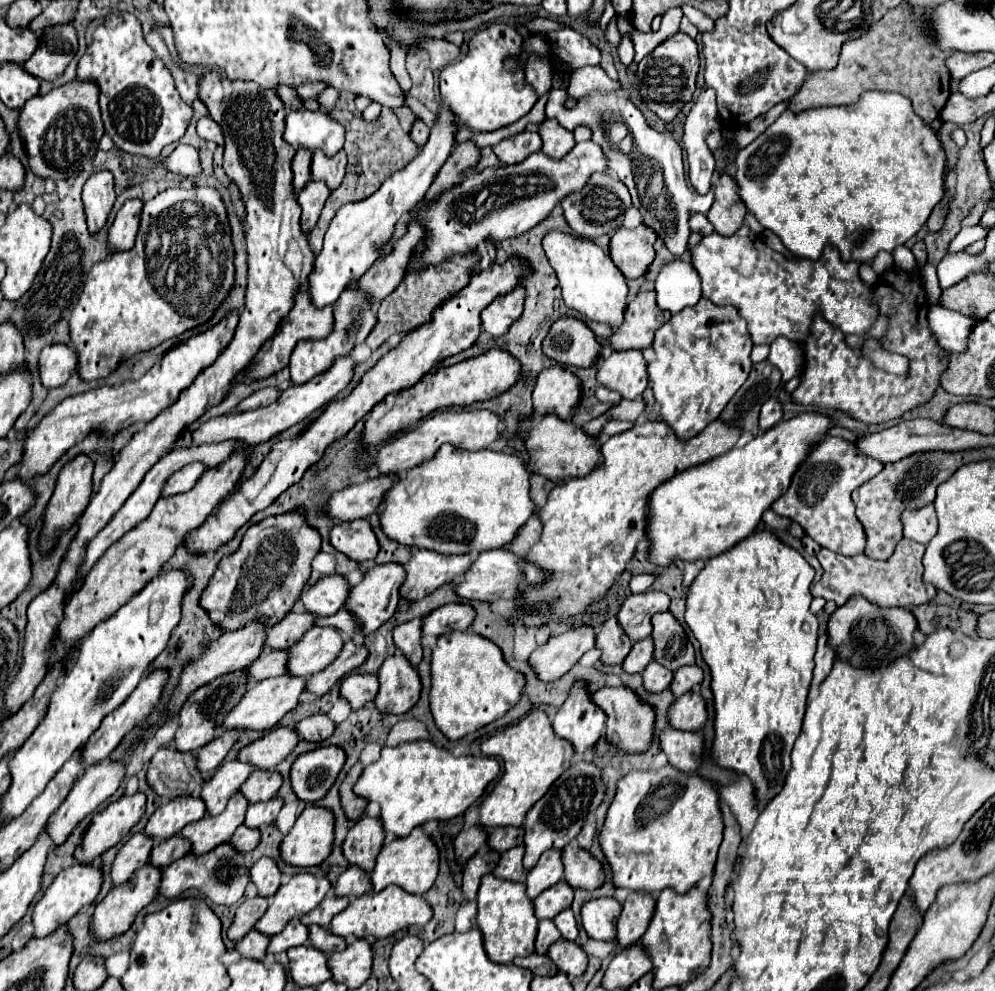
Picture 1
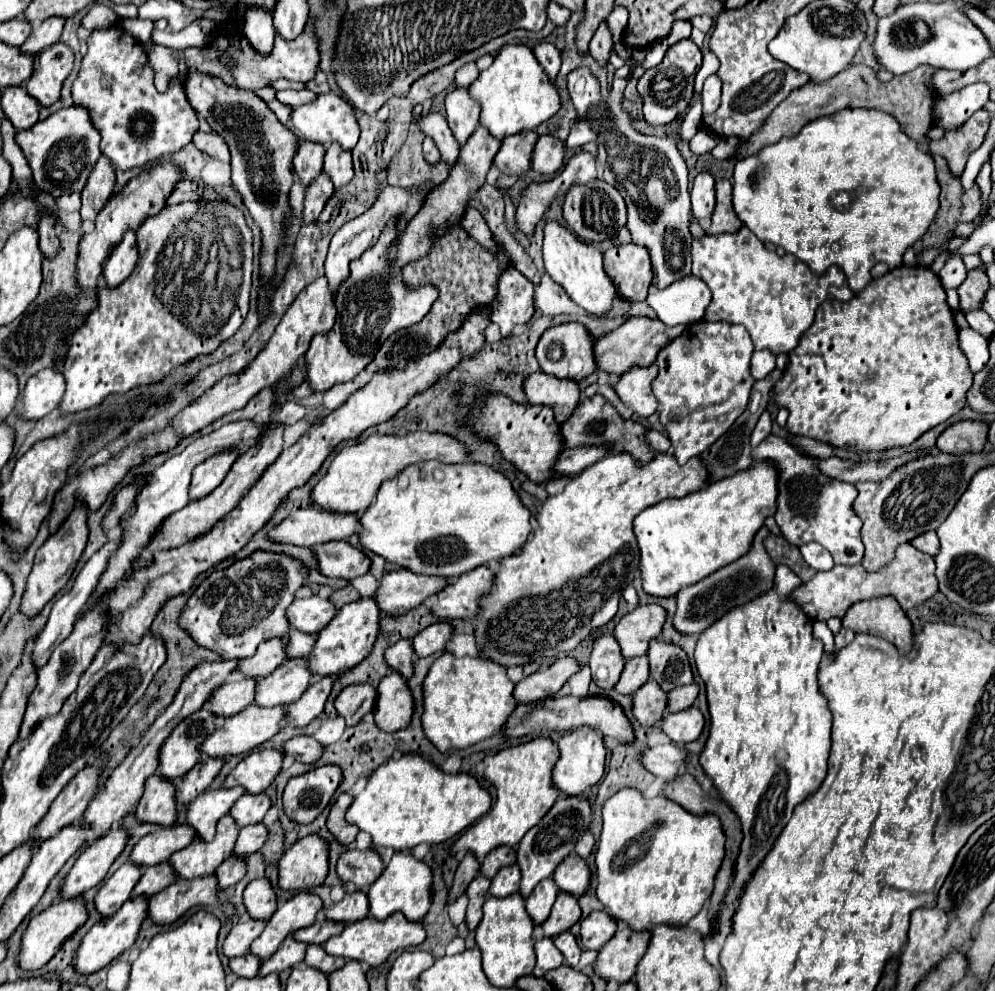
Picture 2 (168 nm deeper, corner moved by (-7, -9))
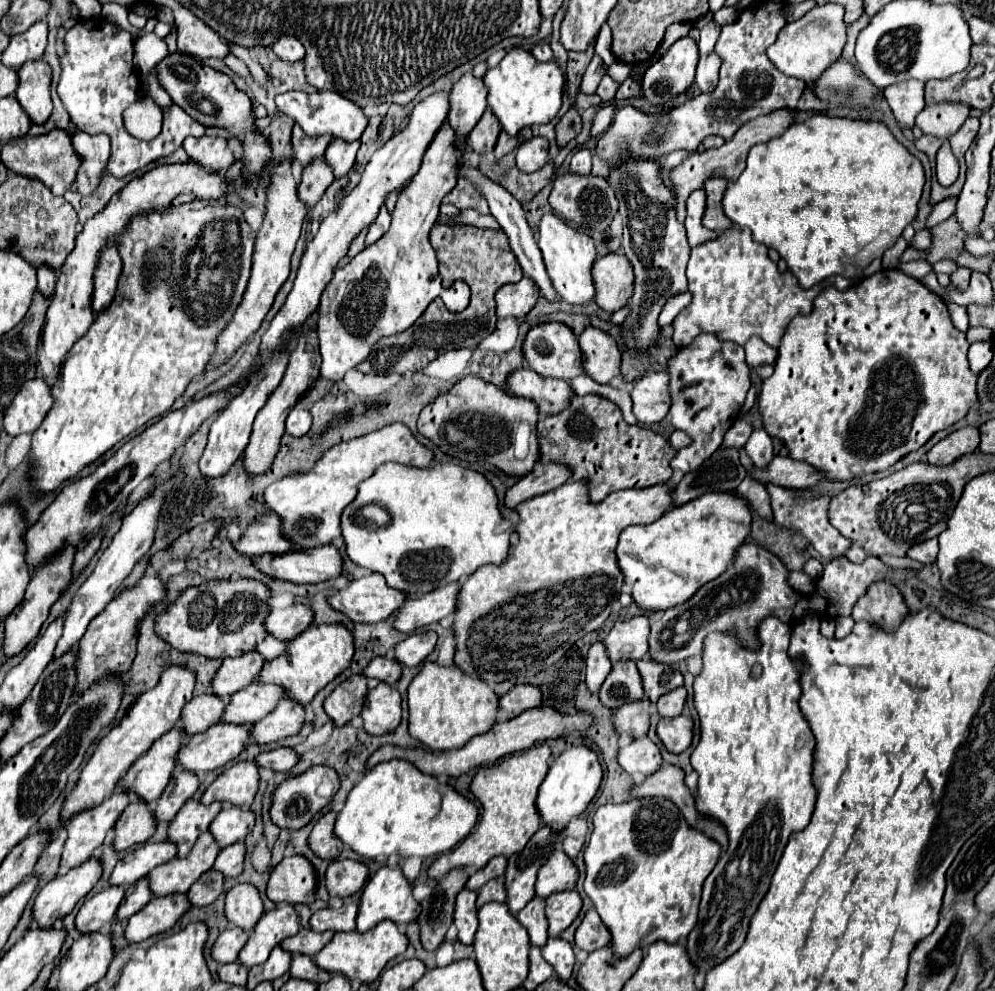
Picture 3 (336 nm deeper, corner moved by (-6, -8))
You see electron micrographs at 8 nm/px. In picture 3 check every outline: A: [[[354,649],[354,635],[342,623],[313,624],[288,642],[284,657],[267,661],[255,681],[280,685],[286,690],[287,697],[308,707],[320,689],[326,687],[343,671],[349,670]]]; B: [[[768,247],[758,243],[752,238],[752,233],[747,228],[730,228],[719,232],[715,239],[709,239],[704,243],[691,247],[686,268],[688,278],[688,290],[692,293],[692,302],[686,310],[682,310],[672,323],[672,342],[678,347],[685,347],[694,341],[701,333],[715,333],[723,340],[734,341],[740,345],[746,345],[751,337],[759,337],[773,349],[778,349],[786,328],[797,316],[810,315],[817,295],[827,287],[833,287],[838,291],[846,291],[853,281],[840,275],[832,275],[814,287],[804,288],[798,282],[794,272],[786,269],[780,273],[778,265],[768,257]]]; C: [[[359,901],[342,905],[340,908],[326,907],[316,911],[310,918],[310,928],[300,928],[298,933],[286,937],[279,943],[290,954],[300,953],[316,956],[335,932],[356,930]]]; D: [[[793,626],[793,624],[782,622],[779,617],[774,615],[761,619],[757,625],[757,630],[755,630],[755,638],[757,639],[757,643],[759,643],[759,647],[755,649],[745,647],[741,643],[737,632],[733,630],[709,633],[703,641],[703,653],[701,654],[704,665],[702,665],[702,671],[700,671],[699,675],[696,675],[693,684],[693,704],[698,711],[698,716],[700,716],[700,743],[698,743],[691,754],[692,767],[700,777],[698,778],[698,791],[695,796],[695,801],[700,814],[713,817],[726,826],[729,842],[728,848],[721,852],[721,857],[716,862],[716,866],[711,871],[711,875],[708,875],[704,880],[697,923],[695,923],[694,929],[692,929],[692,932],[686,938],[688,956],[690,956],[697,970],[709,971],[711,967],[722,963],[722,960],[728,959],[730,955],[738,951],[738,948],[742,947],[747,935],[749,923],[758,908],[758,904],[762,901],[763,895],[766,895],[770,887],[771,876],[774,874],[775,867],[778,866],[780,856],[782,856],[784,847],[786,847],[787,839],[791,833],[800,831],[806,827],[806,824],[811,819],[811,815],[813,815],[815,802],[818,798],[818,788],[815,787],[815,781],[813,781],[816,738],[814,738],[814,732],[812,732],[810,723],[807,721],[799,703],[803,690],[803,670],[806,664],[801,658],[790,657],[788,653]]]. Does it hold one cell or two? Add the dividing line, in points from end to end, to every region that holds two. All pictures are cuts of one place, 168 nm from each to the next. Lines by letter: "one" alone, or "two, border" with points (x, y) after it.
A: one
B: one
C: two, border (310, 928), (318, 931), (326, 929), (335, 931)
D: one

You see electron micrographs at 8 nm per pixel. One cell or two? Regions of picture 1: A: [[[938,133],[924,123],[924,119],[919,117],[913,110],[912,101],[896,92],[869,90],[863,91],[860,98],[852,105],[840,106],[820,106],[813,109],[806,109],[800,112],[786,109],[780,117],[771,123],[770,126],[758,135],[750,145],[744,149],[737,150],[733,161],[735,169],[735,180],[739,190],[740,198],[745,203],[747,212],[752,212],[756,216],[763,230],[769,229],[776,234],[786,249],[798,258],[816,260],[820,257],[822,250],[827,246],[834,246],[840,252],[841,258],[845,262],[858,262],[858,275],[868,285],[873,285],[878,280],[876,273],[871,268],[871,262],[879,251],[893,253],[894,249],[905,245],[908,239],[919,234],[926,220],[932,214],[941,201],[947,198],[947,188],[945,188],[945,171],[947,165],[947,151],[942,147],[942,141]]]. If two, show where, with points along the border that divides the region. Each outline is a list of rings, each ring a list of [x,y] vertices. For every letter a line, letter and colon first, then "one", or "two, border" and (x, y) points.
A: one

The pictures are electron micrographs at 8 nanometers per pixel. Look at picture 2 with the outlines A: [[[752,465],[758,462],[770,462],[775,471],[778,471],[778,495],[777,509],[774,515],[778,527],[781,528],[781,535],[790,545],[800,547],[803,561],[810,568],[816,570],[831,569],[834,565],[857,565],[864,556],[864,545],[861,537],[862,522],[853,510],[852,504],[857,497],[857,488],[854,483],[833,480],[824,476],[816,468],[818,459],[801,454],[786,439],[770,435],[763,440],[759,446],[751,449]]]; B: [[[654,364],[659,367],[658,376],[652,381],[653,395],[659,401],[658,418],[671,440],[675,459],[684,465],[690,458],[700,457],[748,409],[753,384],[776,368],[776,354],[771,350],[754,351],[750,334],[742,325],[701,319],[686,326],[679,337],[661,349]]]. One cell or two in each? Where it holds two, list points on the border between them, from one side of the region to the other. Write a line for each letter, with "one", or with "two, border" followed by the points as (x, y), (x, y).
A: two, border (800, 547), (808, 542), (820, 543), (830, 554), (834, 564)
B: two, border (753, 350), (749, 361), (749, 372), (756, 380)

